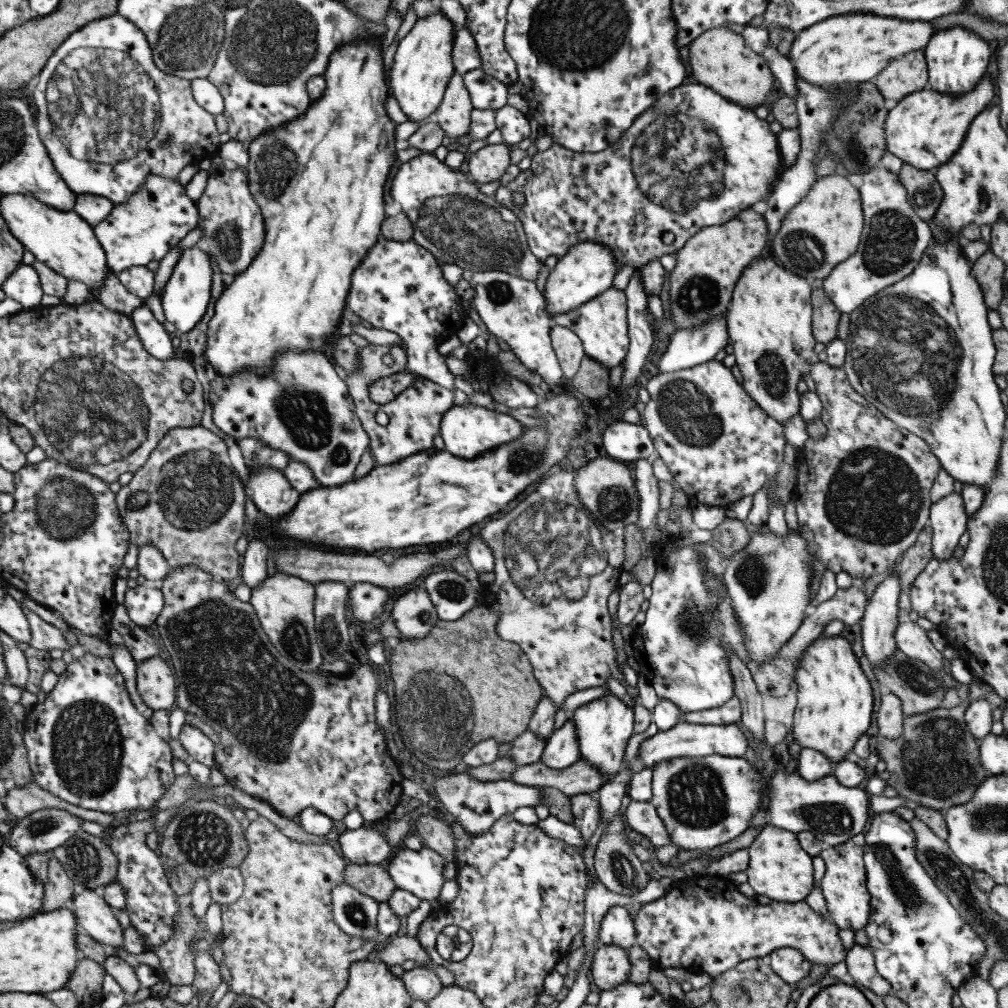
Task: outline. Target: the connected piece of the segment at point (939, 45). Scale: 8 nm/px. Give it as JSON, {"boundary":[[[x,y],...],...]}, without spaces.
{"boundary":[[[949,28],[937,34],[934,32],[925,45],[923,54],[926,60],[927,88],[941,94],[957,96],[973,90],[981,81],[981,77],[992,68],[989,64],[991,58],[989,46],[980,37],[977,38],[975,33],[962,28]]]}

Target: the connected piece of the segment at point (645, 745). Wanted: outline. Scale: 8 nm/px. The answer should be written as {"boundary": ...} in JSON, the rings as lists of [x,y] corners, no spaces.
{"boundary":[[[680,720],[675,726],[667,730],[658,730],[651,737],[641,741],[637,750],[641,767],[651,768],[659,762],[665,762],[668,758],[707,757],[709,755],[741,757],[749,750],[749,741],[747,742],[747,738],[745,738],[737,723],[704,725]]]}

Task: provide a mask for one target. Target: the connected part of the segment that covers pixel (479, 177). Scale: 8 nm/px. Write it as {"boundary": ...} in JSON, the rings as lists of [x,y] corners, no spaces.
{"boundary":[[[506,143],[486,144],[465,158],[463,170],[478,184],[498,180],[509,166],[509,152]]]}

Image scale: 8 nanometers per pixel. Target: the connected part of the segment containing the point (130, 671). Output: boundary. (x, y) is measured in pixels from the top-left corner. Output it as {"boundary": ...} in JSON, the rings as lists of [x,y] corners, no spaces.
{"boundary":[[[108,643],[110,650],[112,651],[111,660],[116,666],[116,669],[122,674],[124,678],[124,685],[129,697],[129,700],[133,703],[135,710],[145,719],[149,719],[153,712],[145,703],[141,700],[141,697],[136,691],[136,662],[133,660],[129,651],[125,648],[125,645]]]}

